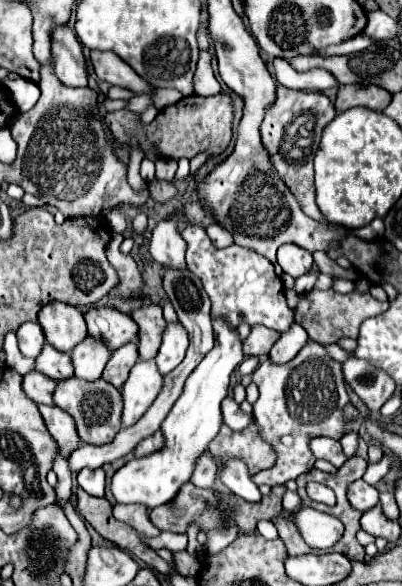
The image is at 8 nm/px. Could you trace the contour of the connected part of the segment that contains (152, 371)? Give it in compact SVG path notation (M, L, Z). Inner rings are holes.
M138 361L126 383L120 387L120 393L124 397L124 411L122 411L122 425L134 425L152 405L152 401L158 397L164 377L160 375L156 363L150 361Z

